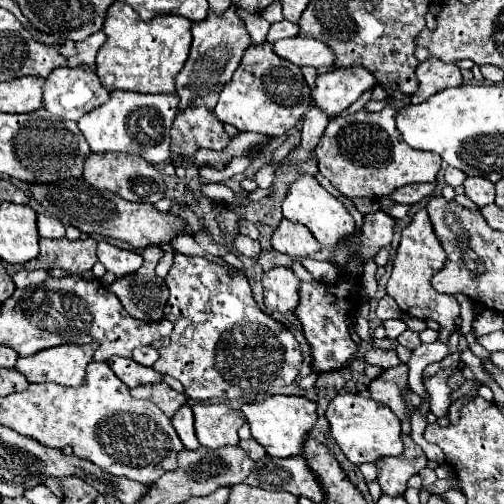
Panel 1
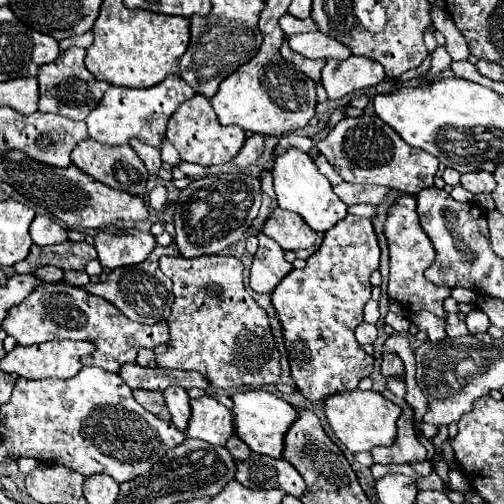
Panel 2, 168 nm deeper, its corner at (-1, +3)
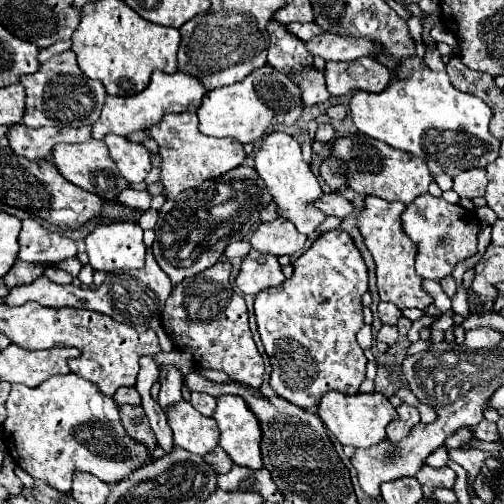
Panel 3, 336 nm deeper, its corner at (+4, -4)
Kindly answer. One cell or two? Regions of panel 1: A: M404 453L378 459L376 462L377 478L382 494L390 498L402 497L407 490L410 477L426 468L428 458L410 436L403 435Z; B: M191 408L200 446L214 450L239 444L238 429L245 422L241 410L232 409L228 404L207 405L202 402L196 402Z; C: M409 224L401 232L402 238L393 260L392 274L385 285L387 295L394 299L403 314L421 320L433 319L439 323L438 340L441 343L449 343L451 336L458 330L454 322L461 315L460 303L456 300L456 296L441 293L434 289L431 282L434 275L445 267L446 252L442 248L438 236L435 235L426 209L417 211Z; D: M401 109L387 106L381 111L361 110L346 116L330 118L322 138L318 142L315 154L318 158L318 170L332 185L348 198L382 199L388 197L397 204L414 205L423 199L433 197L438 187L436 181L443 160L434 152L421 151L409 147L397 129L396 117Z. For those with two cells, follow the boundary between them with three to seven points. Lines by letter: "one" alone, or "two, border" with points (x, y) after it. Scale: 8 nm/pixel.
A: one
B: one
C: one
D: two, border (435, 182), (409, 182), (399, 186), (386, 196)

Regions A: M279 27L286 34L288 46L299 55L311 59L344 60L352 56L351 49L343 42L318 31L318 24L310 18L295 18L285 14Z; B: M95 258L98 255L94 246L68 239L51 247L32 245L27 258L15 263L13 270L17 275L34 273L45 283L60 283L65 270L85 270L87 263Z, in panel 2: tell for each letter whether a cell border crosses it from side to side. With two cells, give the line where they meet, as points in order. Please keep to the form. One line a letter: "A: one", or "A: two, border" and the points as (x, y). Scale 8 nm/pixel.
A: two, border (317, 31), (306, 31), (286, 37)
B: two, border (64, 270), (56, 265), (47, 264), (40, 267), (34, 273)

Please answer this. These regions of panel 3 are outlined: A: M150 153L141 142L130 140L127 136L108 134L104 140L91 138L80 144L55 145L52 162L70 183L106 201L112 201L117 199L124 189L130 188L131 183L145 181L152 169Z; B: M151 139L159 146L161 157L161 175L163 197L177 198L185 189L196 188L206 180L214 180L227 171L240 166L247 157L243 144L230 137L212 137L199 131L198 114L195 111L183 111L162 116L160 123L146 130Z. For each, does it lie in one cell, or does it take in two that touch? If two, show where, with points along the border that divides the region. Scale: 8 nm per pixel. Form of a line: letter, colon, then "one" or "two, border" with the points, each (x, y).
A: two, border (104, 140), (103, 142), (109, 151), (110, 158), (118, 171), (130, 183)
B: one

